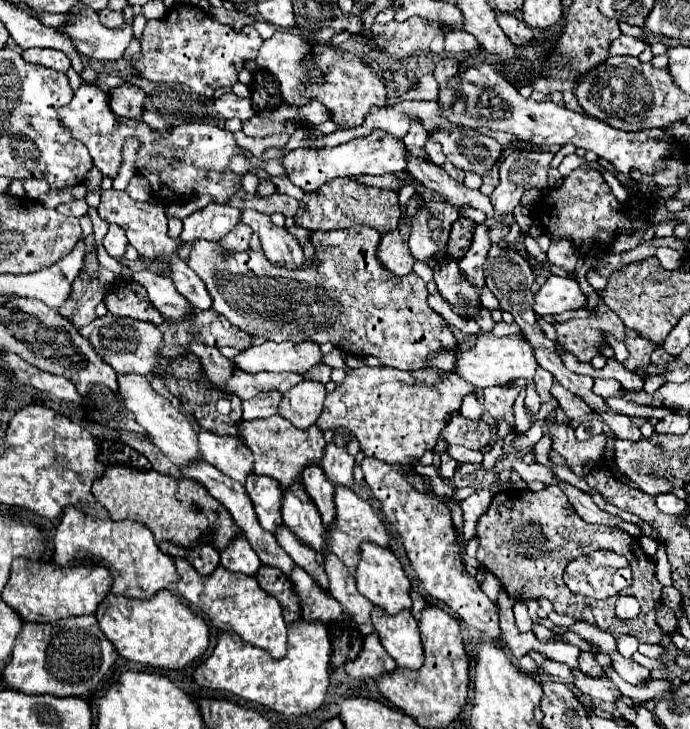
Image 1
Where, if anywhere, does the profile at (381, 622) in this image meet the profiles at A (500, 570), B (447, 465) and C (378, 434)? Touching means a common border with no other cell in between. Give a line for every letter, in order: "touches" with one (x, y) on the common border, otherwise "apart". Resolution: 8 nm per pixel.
A: apart
B: apart
C: apart

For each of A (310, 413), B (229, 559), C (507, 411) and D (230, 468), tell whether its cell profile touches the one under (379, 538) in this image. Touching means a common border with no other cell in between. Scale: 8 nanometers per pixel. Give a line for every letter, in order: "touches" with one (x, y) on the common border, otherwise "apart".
A: apart
B: apart
C: apart
D: apart

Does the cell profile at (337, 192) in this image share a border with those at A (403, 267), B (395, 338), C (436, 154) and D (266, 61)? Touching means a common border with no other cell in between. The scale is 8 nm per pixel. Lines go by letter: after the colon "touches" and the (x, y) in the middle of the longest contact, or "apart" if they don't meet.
A: touches (393, 230)
B: touches (349, 228)
C: apart
D: apart

